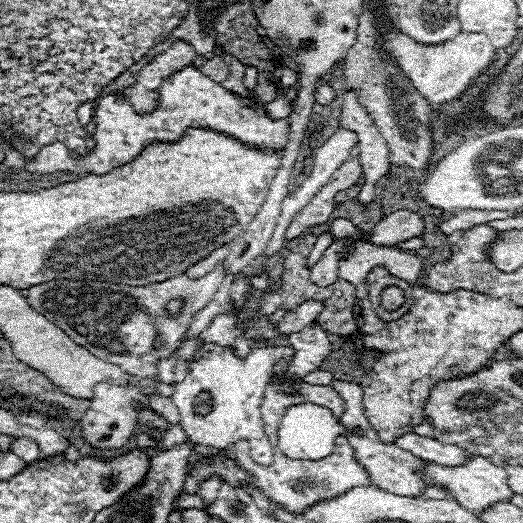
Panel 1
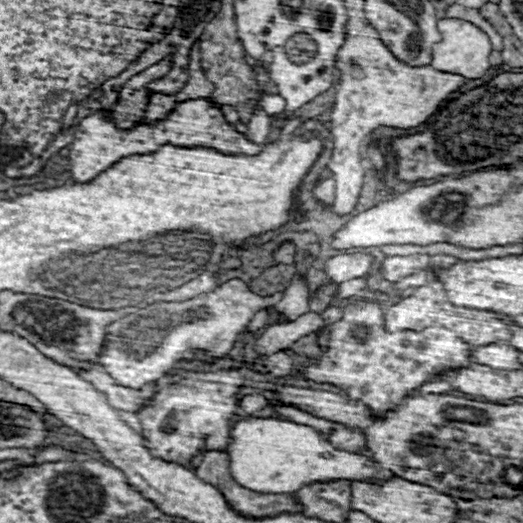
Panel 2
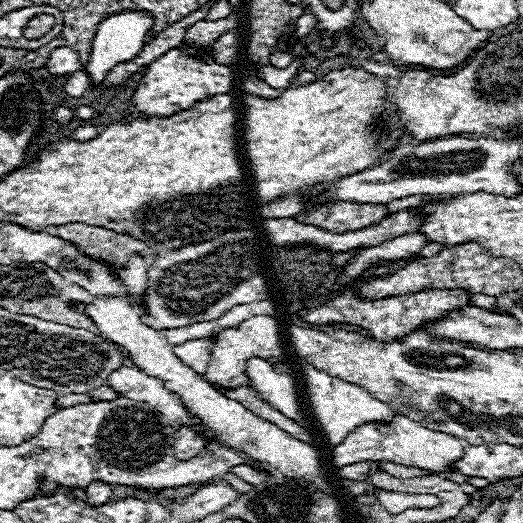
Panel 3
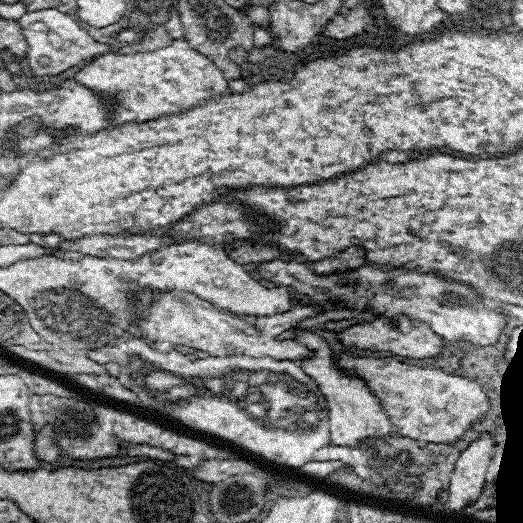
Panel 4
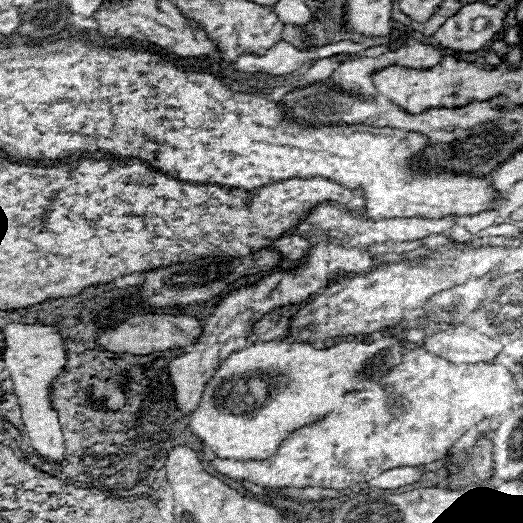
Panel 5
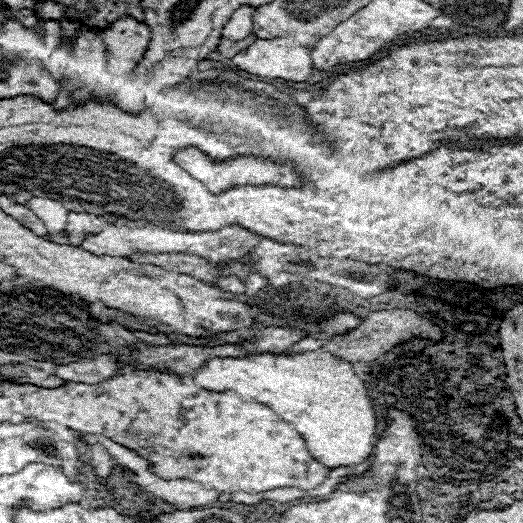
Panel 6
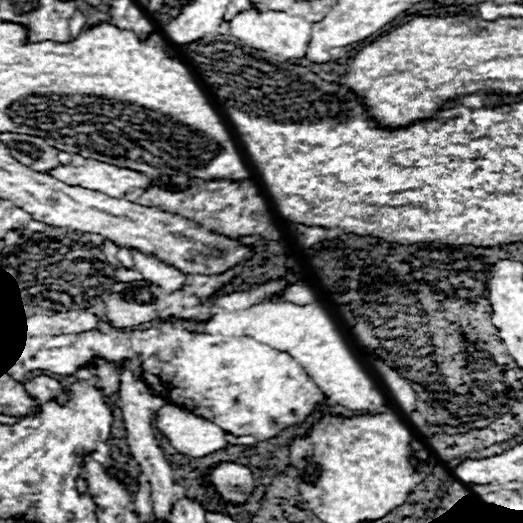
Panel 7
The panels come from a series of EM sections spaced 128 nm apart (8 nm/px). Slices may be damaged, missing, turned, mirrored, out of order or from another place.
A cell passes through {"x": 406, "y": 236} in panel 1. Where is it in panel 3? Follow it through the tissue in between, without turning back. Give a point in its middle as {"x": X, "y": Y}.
{"x": 343, "y": 216}

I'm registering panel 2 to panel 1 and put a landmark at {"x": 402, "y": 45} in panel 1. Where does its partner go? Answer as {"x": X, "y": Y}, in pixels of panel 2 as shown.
{"x": 383, "y": 81}

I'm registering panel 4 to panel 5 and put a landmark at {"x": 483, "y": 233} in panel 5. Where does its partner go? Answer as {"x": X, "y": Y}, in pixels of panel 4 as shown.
{"x": 37, "y": 239}

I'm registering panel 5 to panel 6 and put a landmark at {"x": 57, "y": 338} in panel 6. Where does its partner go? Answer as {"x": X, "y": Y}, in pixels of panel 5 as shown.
{"x": 517, "y": 312}

